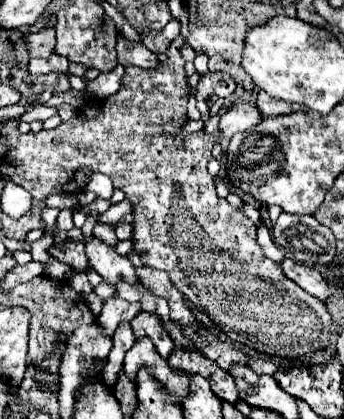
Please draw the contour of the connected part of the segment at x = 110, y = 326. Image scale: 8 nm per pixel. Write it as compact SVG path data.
M113 296L103 304L103 310L101 310L97 322L103 326L105 334L113 336L113 332L121 320L133 320L133 316L137 316L139 312L141 312L139 302L127 302L119 296Z

